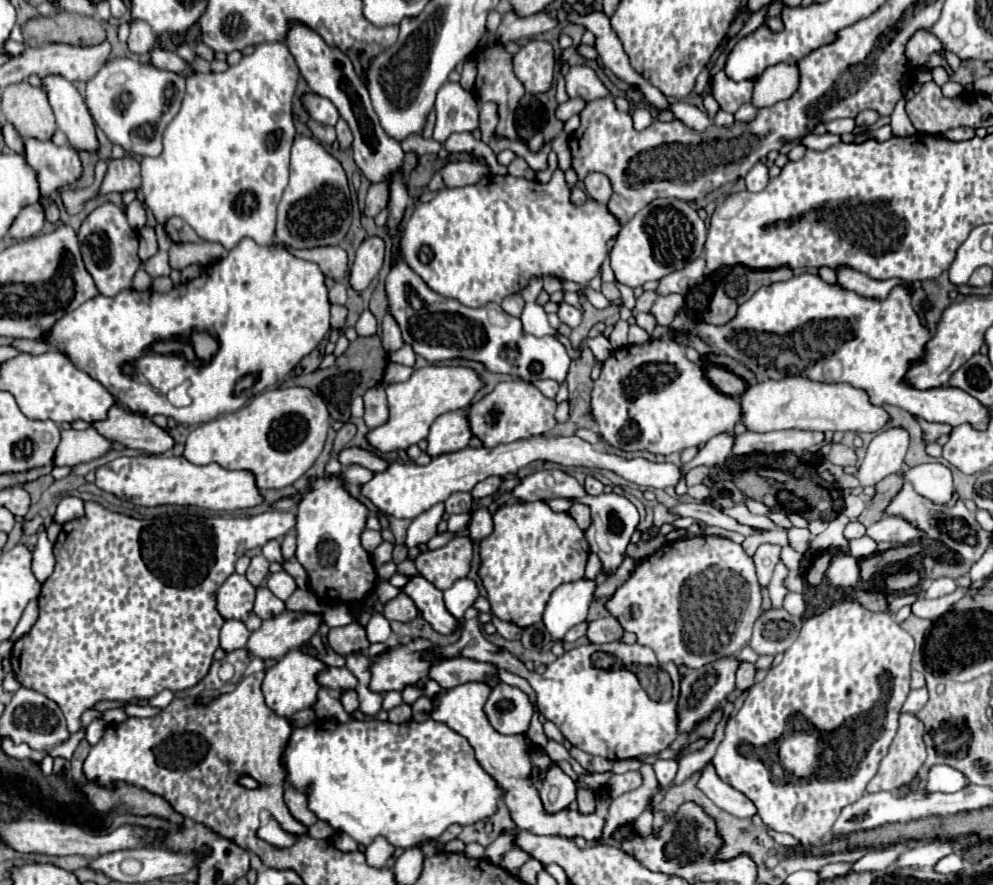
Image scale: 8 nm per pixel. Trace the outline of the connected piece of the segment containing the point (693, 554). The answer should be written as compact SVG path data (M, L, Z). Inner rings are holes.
M702 535L690 539L688 547L690 551L684 551L684 543L670 543L662 551L644 559L632 573L630 581L612 595L606 607L614 617L618 617L626 631L638 635L640 645L646 645L656 653L660 663L674 661L676 665L698 669L720 657L734 655L748 645L752 625L762 613L762 593L754 561L738 543Z

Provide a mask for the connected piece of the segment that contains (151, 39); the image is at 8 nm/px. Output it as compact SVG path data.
M134 21L130 27L130 37L128 37L130 51L136 55L146 55L152 51L154 43L156 43L156 37L150 25L146 25L144 21Z

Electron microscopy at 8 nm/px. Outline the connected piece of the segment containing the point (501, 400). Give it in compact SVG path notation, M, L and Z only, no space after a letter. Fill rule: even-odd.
M504 381L498 383L488 395L472 403L468 409L468 425L474 437L482 441L482 447L496 447L500 443L512 443L518 439L530 439L554 429L556 401L544 397L532 383Z

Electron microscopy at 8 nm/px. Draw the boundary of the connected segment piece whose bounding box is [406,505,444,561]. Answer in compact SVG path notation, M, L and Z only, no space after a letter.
M434 505L428 511L424 511L422 515L414 517L410 527L408 527L408 537L406 537L406 547L408 547L408 559L416 559L420 555L420 545L428 543L436 531L438 531L438 523L444 515L444 505Z

